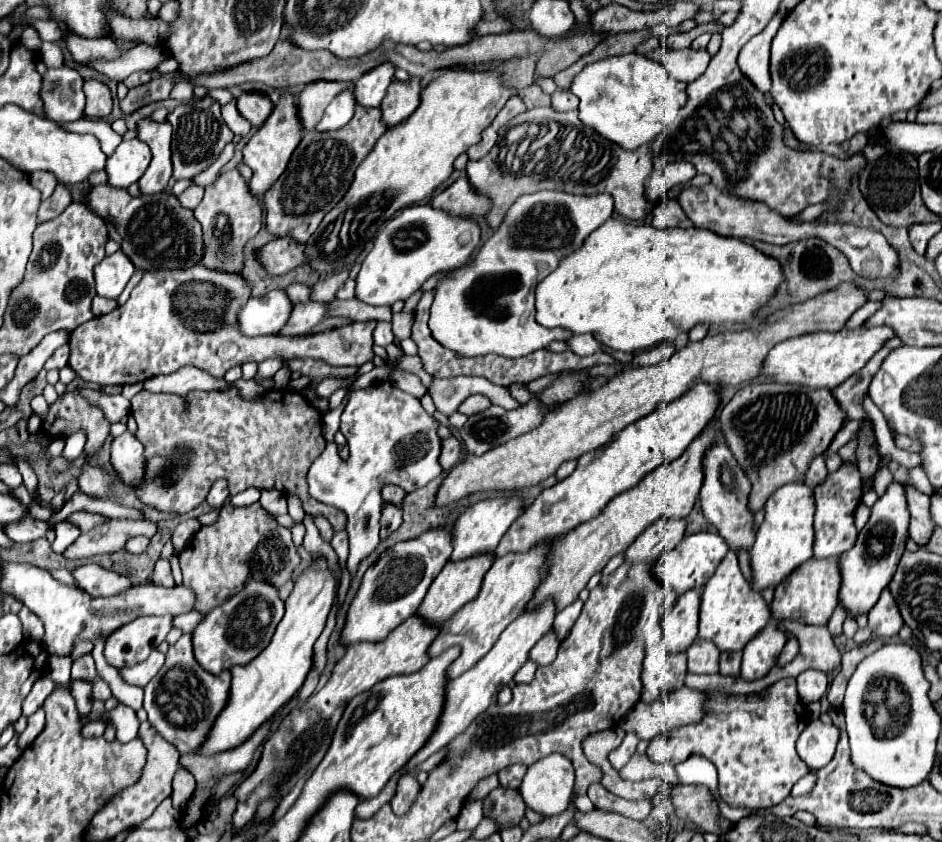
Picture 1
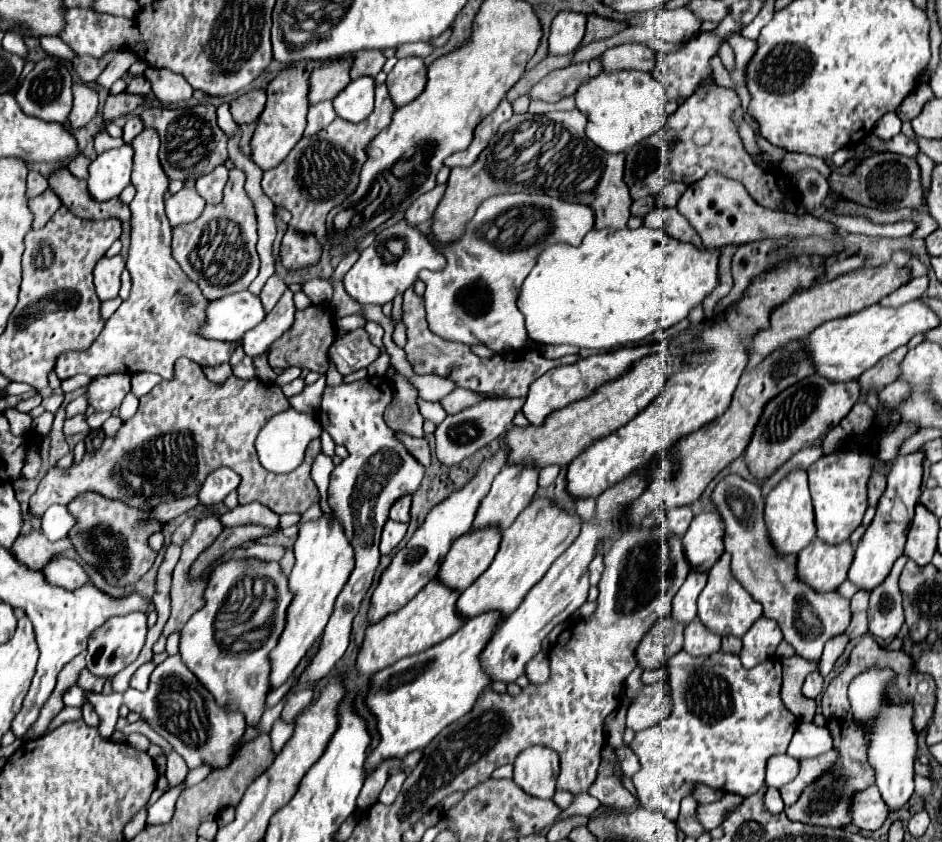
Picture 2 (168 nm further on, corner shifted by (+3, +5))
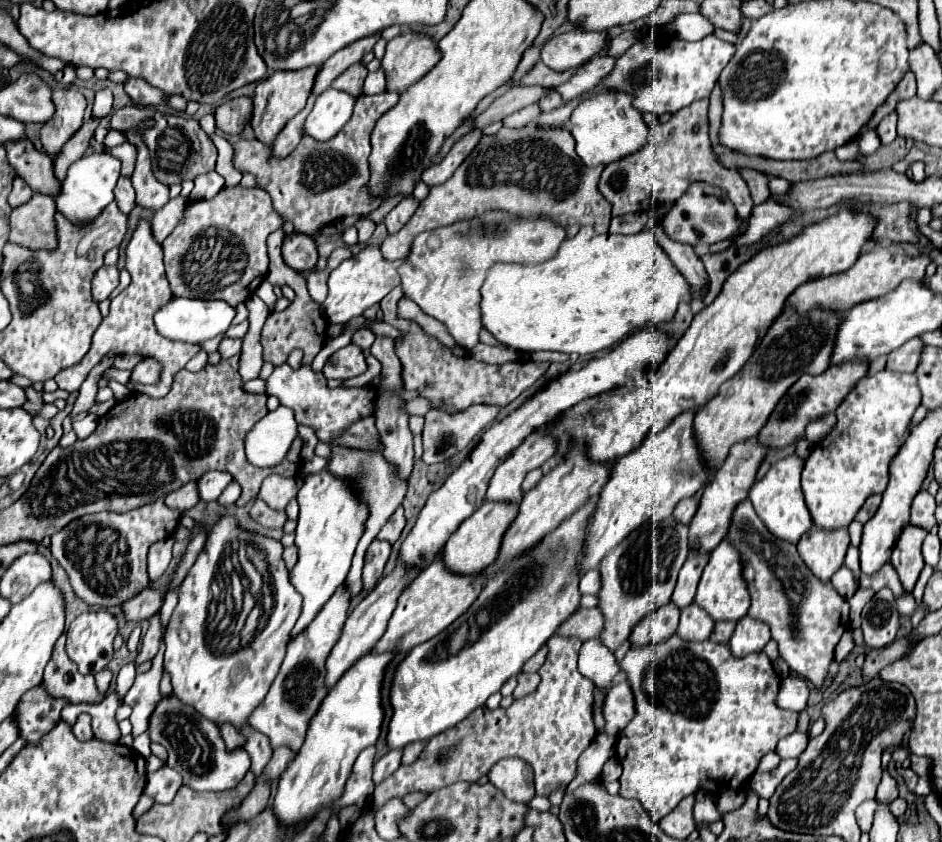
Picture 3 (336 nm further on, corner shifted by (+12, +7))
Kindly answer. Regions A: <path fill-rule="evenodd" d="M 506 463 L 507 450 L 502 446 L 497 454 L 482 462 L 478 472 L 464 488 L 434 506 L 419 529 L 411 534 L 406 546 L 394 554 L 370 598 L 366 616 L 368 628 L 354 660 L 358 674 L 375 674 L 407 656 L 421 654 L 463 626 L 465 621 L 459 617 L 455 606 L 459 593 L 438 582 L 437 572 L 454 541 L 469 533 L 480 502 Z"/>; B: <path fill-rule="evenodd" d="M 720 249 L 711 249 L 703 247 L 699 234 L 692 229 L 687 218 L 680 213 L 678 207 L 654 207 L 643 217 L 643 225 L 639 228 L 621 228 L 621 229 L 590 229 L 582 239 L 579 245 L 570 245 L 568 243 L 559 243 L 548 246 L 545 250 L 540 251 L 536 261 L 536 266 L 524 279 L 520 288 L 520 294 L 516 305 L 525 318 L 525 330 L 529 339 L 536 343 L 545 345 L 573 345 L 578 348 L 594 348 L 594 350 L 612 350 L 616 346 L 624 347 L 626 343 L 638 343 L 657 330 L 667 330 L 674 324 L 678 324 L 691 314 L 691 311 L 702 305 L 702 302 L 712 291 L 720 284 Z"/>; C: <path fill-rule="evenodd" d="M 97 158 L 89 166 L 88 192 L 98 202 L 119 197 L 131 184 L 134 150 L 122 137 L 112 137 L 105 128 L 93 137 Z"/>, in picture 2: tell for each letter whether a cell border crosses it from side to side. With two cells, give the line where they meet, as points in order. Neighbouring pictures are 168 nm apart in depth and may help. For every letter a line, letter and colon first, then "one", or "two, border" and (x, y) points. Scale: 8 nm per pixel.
A: two, border (435, 579), (431, 579), (399, 609), (368, 625)
B: two, border (642, 225), (661, 228), (673, 237), (682, 241), (690, 241), (702, 247)
C: two, border (124, 144), (107, 149), (97, 155)

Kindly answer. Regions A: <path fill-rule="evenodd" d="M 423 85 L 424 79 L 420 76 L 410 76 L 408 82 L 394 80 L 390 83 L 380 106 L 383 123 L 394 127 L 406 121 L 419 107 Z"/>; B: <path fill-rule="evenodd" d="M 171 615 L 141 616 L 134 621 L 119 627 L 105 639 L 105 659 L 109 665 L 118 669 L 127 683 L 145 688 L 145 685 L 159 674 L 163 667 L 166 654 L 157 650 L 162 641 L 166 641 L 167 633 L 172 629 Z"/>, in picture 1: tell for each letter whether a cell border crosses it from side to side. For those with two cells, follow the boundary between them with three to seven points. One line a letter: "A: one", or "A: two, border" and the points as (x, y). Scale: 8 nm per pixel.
A: one
B: two, border (156, 650), (144, 660), (132, 666), (123, 667), (119, 671)

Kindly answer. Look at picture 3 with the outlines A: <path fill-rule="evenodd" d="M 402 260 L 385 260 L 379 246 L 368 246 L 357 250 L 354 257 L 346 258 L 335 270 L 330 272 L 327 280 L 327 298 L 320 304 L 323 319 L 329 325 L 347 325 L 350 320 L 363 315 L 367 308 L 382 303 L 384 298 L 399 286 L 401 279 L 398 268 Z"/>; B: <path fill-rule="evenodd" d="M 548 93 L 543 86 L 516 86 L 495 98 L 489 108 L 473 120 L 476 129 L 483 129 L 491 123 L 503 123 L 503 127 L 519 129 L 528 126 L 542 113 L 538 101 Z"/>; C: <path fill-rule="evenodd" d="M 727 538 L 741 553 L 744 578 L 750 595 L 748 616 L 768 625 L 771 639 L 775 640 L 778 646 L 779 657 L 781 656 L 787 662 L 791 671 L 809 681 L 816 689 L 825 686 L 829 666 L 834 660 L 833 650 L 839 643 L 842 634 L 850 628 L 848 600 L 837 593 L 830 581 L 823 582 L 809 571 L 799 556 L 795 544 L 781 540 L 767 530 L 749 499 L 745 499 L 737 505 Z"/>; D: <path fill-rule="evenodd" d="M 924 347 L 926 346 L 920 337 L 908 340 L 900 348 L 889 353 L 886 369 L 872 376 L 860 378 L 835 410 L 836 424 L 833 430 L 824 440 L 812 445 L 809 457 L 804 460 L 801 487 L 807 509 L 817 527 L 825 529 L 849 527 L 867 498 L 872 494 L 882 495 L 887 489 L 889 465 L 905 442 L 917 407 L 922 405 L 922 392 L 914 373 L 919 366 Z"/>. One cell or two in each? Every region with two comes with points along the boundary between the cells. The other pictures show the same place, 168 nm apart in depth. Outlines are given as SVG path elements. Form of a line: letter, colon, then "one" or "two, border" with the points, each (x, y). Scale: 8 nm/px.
A: one
B: two, border (537, 103), (521, 107), (501, 120)
C: one
D: two, border (885, 369), (899, 372), (913, 373)

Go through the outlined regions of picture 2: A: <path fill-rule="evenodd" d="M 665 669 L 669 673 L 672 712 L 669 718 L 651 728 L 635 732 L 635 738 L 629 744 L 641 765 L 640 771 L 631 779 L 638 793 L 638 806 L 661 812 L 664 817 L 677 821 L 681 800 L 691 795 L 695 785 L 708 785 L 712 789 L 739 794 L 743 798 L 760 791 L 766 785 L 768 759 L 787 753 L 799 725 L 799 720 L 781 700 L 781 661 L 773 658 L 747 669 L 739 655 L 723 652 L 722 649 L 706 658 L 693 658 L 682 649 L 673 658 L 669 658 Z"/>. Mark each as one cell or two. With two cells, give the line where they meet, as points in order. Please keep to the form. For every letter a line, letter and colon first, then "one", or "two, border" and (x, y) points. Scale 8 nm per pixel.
A: one

